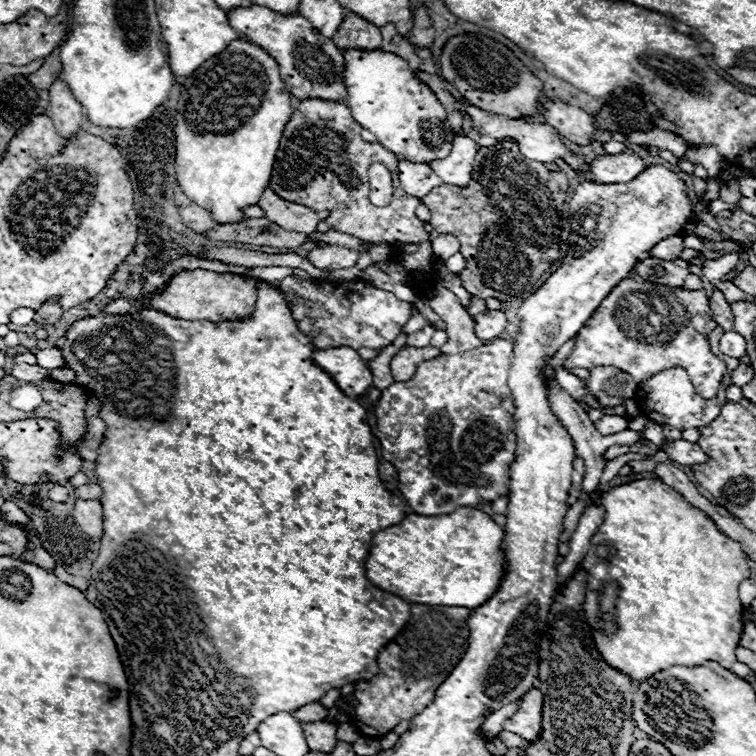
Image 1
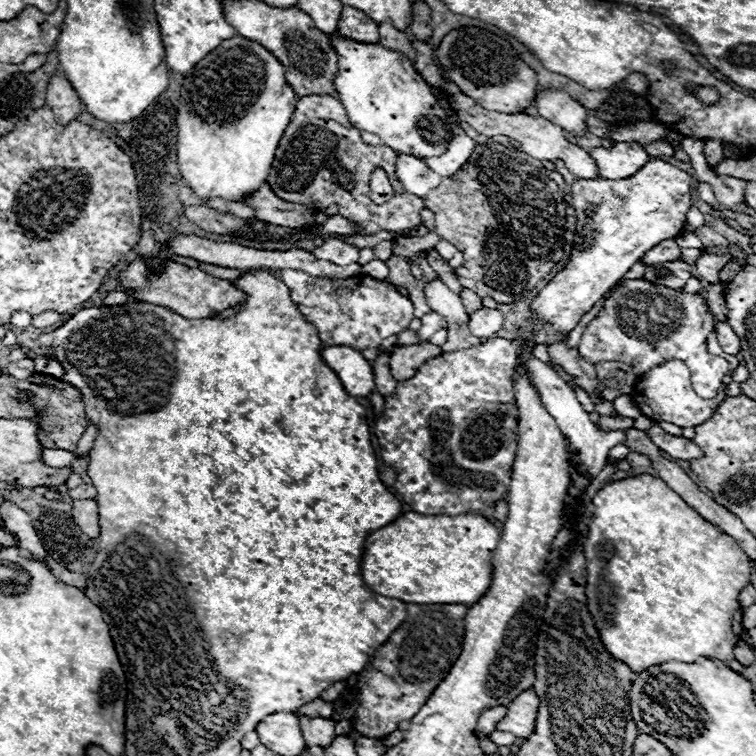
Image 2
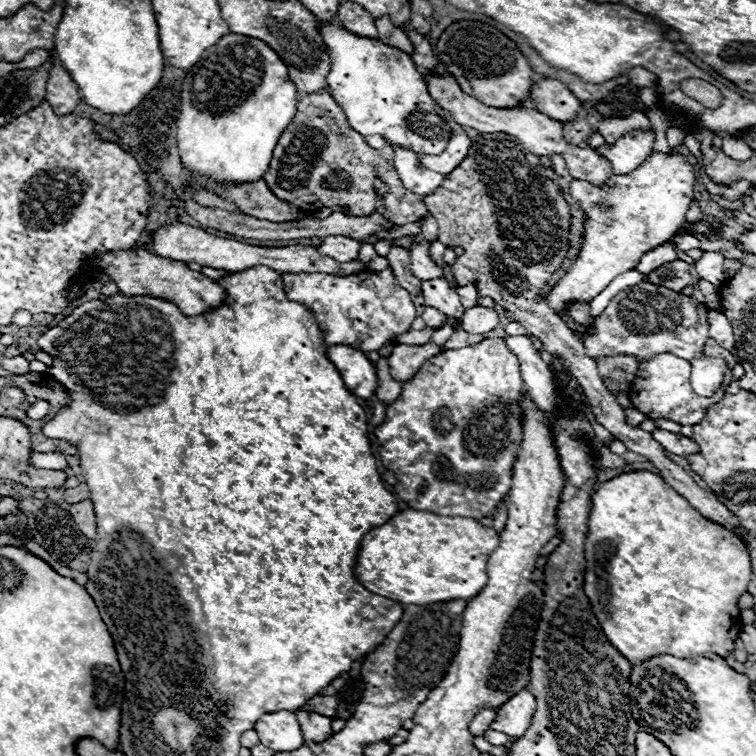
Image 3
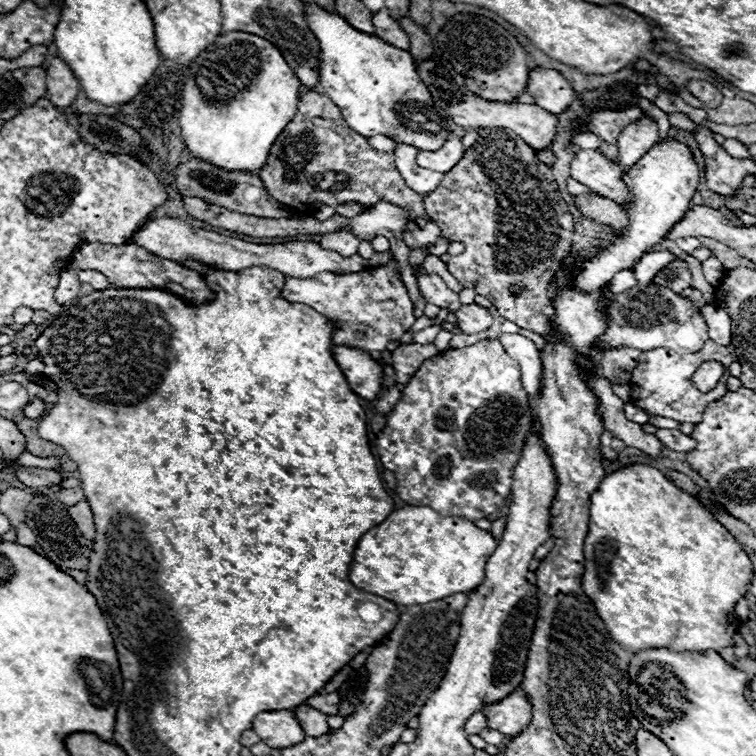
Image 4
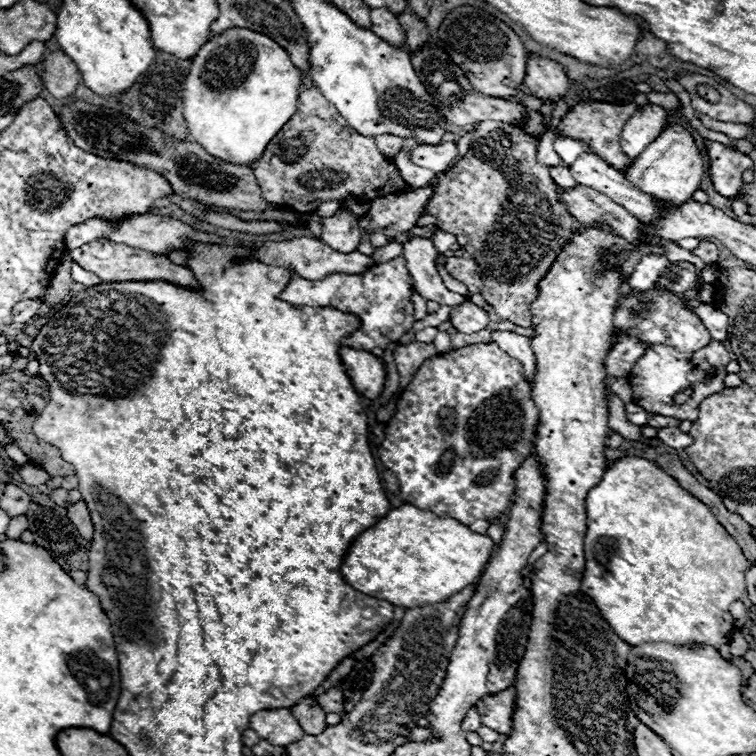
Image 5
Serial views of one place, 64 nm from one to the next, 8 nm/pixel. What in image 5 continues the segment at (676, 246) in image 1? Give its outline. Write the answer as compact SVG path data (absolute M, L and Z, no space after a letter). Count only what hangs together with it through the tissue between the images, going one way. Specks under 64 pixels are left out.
M650 254L650 256L642 256L642 260L636 264L634 272L628 278L630 284L630 292L638 294L638 292L646 292L656 288L656 280L662 274L662 270L666 268L668 260L664 254Z

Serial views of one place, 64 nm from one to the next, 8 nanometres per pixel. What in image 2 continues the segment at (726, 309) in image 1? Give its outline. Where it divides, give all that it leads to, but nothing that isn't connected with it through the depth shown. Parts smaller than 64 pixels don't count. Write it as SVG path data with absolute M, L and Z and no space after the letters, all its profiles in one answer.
M708 284L706 286L706 304L716 318L726 320L726 302L724 302L722 286L718 286L718 284Z

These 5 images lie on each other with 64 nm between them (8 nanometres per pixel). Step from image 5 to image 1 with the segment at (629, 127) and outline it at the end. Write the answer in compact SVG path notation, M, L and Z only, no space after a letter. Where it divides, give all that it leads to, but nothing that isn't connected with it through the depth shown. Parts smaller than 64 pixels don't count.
M626 148L626 152L620 154L600 154L592 162L592 176L590 180L602 182L602 184L618 184L618 182L630 182L644 170L644 160Z

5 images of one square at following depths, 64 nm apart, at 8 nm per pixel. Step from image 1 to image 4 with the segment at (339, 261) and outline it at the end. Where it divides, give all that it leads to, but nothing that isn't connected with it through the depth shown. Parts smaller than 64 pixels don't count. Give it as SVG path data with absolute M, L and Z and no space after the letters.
M346 226L342 230L336 230L336 232L330 232L330 234L324 234L322 240L320 240L320 246L326 248L326 250L334 250L338 252L340 256L352 256L358 252L358 236Z

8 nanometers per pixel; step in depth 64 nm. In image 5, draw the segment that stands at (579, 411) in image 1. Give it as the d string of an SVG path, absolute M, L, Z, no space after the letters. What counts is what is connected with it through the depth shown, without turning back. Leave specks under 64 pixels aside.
M496 330L496 332L492 332L492 342L496 342L510 356L518 358L522 362L522 366L524 366L526 380L532 382L532 376L534 376L534 370L536 370L536 358L534 358L534 352L530 348L530 340L526 336L516 334L516 332Z

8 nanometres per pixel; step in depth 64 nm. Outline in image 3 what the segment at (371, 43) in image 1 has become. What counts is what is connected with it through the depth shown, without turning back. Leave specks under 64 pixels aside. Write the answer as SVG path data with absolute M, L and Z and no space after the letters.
M342 2L338 6L338 22L358 34L358 36L366 36L366 38L378 38L376 26L374 26L374 18L370 18L370 14L356 2Z

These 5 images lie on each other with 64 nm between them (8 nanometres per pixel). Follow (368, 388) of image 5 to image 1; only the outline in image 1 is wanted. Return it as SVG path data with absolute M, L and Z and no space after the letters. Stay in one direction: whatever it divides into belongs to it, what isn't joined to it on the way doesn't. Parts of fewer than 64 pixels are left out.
M346 346L334 350L316 350L314 360L322 366L348 396L360 396L372 388L372 376L368 364L358 356L356 350Z

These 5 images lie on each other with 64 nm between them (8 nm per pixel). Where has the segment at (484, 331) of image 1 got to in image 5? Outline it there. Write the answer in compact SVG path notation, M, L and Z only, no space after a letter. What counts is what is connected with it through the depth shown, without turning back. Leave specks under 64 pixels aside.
M472 302L452 306L448 320L462 334L474 334L488 326L488 314Z

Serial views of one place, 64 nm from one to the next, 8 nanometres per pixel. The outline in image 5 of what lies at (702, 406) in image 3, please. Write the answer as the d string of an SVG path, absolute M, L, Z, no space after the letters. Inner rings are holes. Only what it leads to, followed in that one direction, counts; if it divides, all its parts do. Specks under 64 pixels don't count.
M714 340L706 348L692 352L692 354L678 352L676 348L666 346L666 344L654 344L646 350L646 354L642 358L638 358L638 362L632 366L632 370L628 374L628 382L632 386L632 402L638 404L640 408L644 408L646 412L652 412L652 414L674 416L678 420L694 422L698 418L700 402L706 396L724 388L724 376L726 376L724 368L730 360L732 360L730 350L724 344L714 342ZM710 370L714 370L712 376L706 374ZM692 384L694 384L694 396L684 406L674 406L672 396L680 388L688 388Z

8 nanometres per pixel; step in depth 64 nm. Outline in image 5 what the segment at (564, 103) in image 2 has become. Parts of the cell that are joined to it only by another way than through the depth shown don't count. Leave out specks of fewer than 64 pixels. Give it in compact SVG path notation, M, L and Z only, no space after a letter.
M530 54L528 62L526 62L526 76L524 76L524 84L528 86L530 92L538 94L538 98L542 100L558 100L566 94L570 80L562 68L562 64L544 58L544 56L536 56Z

